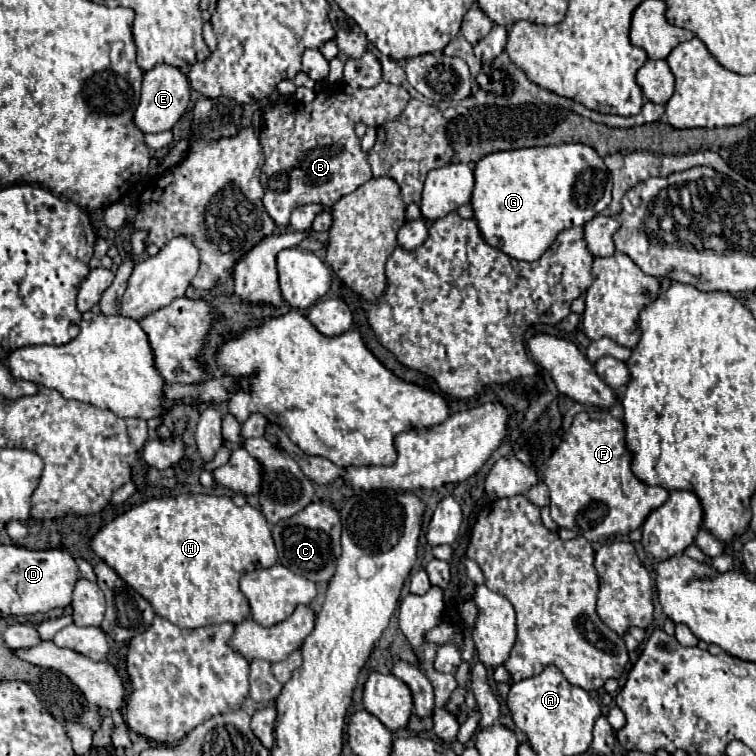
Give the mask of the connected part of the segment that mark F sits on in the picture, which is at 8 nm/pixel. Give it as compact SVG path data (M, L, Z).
M607 410L579 412L565 440L555 448L551 458L543 466L543 480L551 492L551 518L567 530L585 536L589 542L601 542L601 538L627 536L631 530L639 528L651 510L659 508L669 492L661 486L647 486L639 482L631 472L631 454L625 448L625 426L621 420L613 418Z

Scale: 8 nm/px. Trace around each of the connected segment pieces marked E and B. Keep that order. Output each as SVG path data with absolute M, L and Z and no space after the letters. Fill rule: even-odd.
M169 64L155 66L153 70L145 72L145 76L143 76L141 100L139 100L139 106L137 106L135 114L133 114L135 126L143 134L171 130L179 122L181 114L187 110L187 106L189 106L189 94L191 94L189 80L187 80L187 76L183 72L179 72L179 68L169 66Z
M381 82L373 88L358 89L355 93L319 92L313 102L289 102L277 104L263 114L263 128L259 132L259 142L265 154L265 164L261 170L261 186L265 190L263 206L269 216L275 220L277 226L289 226L289 216L297 206L303 204L323 204L331 208L341 196L351 194L361 184L371 180L371 170L367 162L367 154L361 150L359 138L355 134L355 124L363 122L367 126L381 126L385 122L394 120L405 110L409 102L409 92L401 86Z

